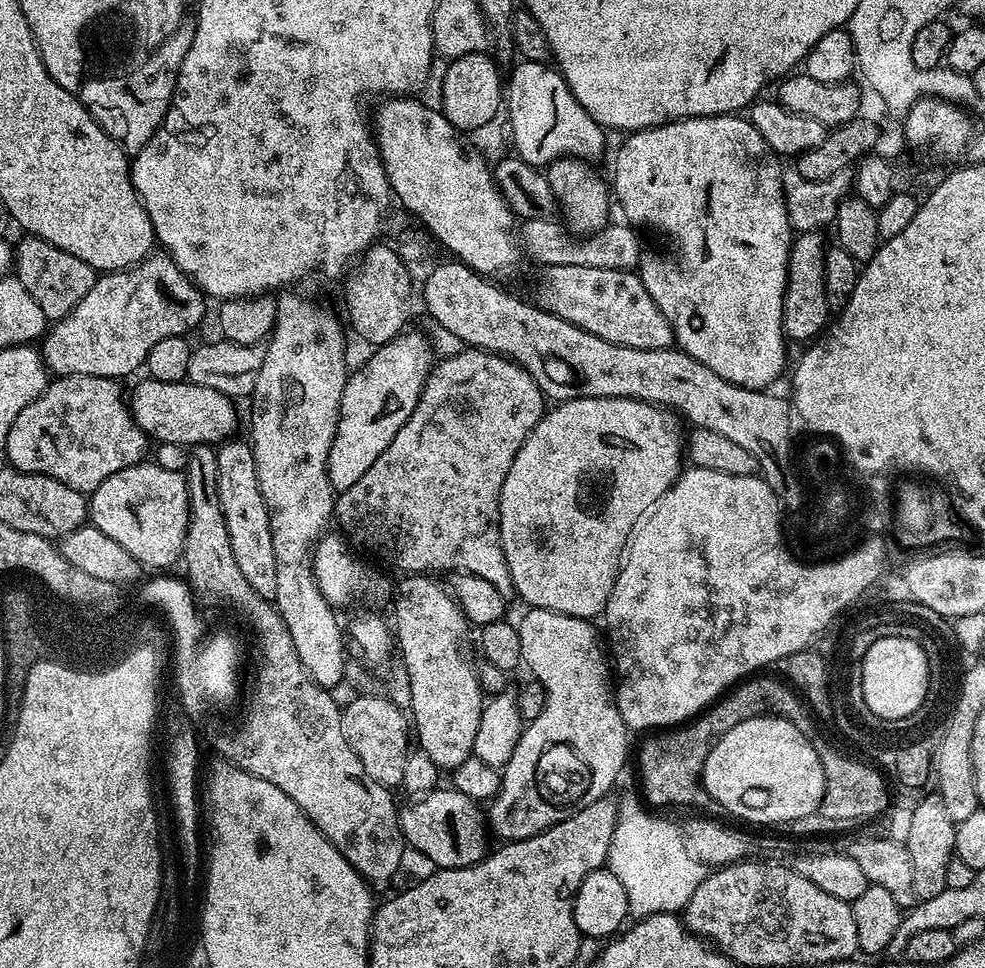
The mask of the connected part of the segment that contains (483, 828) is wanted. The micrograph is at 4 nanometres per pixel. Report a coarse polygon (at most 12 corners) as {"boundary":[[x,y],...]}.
{"boundary":[[451,786],[399,809],[405,845],[436,868],[489,851],[477,801]]}

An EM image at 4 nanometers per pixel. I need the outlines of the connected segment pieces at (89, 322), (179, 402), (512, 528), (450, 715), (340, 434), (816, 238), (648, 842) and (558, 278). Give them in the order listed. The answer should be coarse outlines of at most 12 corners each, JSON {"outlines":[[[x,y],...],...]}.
{"outlines":[[[167,254],[97,275],[47,329],[53,377],[141,371],[206,297]],[[151,378],[131,389],[132,417],[161,444],[219,445],[233,397]],[[561,400],[502,482],[528,608],[603,613],[677,413]],[[431,575],[397,588],[418,746],[474,755],[486,703],[464,611]],[[405,330],[349,375],[328,455],[345,492],[394,442],[434,367]],[[820,232],[792,241],[782,326],[811,342],[830,309]],[[619,797],[606,867],[628,910],[679,913],[704,880],[683,831]],[[544,266],[534,300],[618,346],[673,347],[635,271]]]}

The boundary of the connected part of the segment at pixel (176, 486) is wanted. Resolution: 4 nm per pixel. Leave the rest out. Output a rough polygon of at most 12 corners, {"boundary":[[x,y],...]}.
{"boundary":[[141,462],[90,494],[90,524],[145,569],[184,555],[183,472]]}

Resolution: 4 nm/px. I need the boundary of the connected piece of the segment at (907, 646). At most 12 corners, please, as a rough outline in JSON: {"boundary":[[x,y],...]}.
{"boundary":[[880,637],[860,660],[877,716],[905,716],[924,695],[918,641]]}

